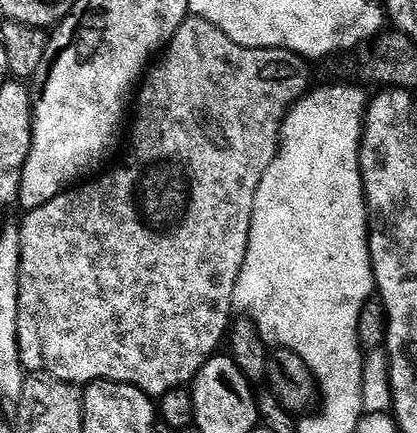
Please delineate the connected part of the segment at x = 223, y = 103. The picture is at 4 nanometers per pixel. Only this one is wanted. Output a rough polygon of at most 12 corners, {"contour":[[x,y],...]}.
{"contour":[[186,17],[129,166],[19,225],[24,368],[226,340],[306,58]]}

